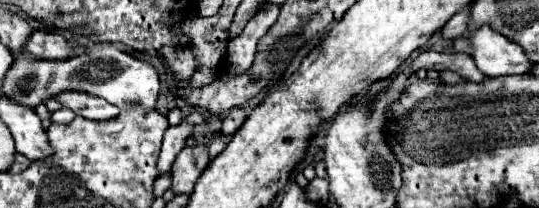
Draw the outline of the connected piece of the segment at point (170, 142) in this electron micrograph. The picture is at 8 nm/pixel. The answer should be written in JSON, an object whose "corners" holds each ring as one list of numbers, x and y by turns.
{"corners":[[195,109,193,112,188,114,188,118,178,124,178,126,170,126,166,130,166,138,164,138,164,144,162,144,162,152,160,152,160,160,158,160,158,170,160,174,168,172,172,162,176,160,178,152,186,146,186,140,192,136,192,128,196,124,202,124,204,122,204,116,206,112,201,109]]}

